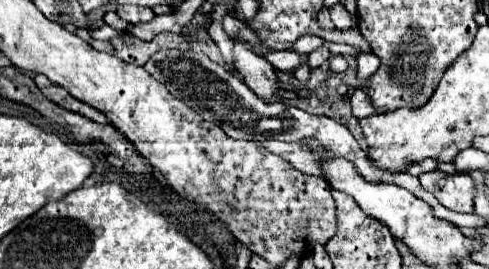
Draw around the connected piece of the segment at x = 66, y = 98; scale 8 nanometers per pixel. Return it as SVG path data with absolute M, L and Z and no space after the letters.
M37 74L37 76L35 76L35 84L39 86L39 90L41 90L51 102L59 104L61 108L71 110L71 112L77 112L77 114L81 114L81 116L85 116L85 118L91 118L93 122L99 122L99 124L111 124L111 122L105 118L103 112L95 110L93 106L87 106L85 102L79 102L79 100L73 98L65 88L61 88L59 84L53 84L47 76Z

